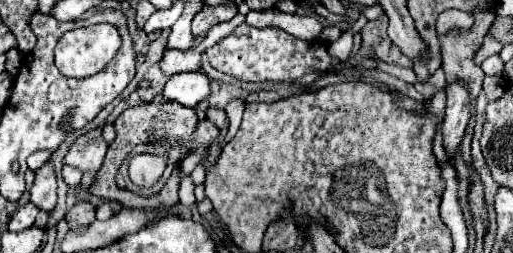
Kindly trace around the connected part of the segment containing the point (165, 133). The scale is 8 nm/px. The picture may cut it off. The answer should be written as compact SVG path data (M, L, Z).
M155 95L155 99L151 103L145 103L145 105L137 105L137 107L129 107L125 109L113 123L115 127L115 141L109 145L107 149L107 157L103 161L103 167L99 169L99 173L95 175L95 181L91 183L89 191L101 199L117 199L119 203L123 203L125 207L157 207L161 203L167 203L167 205L175 205L177 203L177 191L179 191L179 173L181 173L181 161L177 161L175 169L173 169L173 175L171 179L165 183L165 187L161 189L161 193L157 195L151 195L151 197L143 197L143 195L135 195L127 189L119 189L117 183L115 183L115 175L123 163L123 159L135 149L135 145L139 143L147 143L147 141L157 141L161 143L163 139L169 139L169 141L191 141L191 135L195 135L195 125L197 125L197 113L195 109L191 107L183 107L183 105L175 105L175 101L163 101L163 95Z

